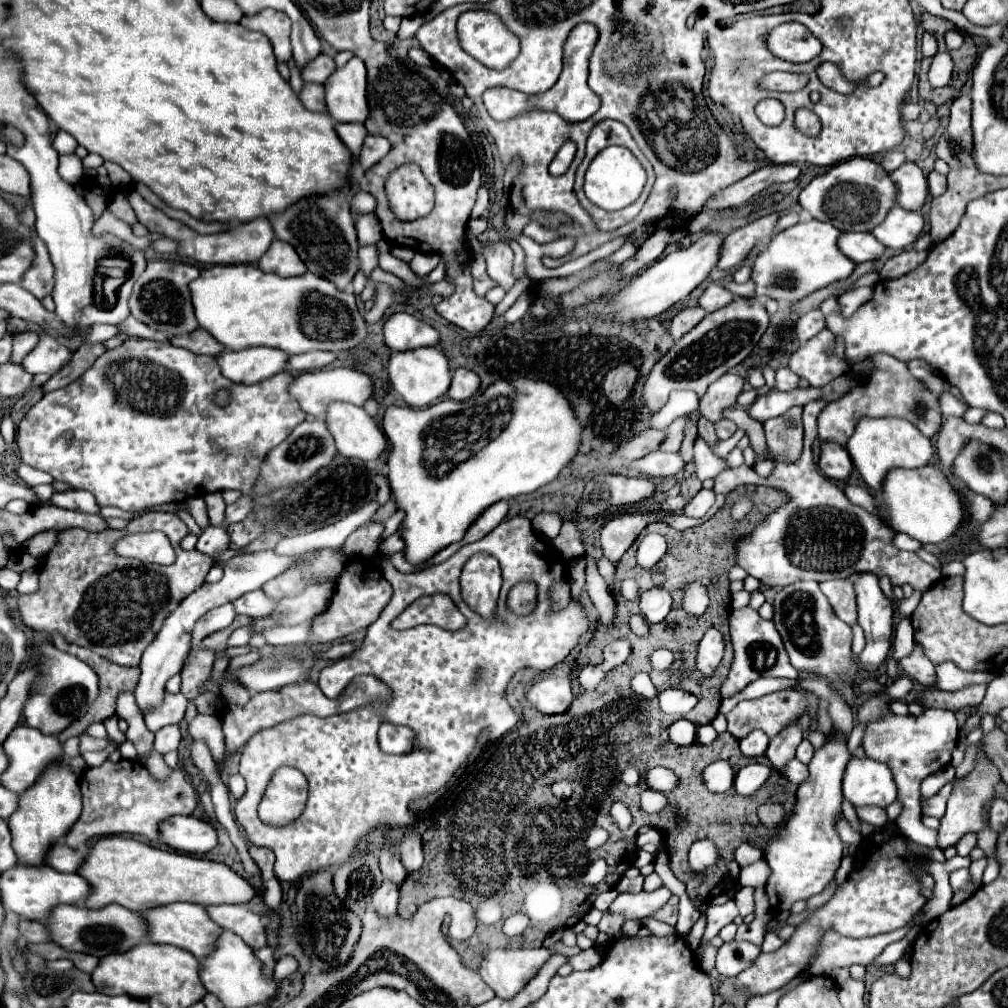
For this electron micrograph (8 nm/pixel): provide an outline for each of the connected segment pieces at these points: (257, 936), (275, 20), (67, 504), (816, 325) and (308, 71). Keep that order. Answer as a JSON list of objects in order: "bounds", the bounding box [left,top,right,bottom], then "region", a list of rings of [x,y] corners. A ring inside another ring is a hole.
[{"bounds":[207,905,267,949],"region":[[[213,905],[207,907],[209,917],[223,929],[239,935],[253,949],[267,947],[267,929],[261,917],[243,905]]]},{"bounds":[241,9,291,63],"region":[[[263,9],[261,13],[253,17],[243,17],[241,25],[251,31],[265,33],[275,49],[277,61],[287,63],[291,59],[291,43],[289,43],[289,33],[291,33],[291,19],[275,9]]]},{"bounds":[51,491,99,513],"region":[[[65,491],[55,493],[51,497],[51,503],[61,509],[75,509],[83,513],[99,513],[99,505],[95,503],[95,497],[89,491]]]},{"bounds":[795,309,825,341],"region":[[[819,309],[809,311],[807,315],[799,317],[799,321],[795,323],[795,335],[799,341],[809,341],[823,329],[825,329],[825,317]]]},{"bounds":[301,53,335,85],"region":[[[321,53],[311,63],[307,63],[307,67],[303,67],[301,77],[307,83],[319,83],[319,85],[323,85],[333,71],[335,71],[335,61],[329,55]]]}]

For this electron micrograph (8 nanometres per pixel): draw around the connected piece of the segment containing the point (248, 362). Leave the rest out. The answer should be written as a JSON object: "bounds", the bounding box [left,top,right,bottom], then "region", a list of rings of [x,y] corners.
{"bounds":[217,347,287,383],"region":[[[251,347],[243,351],[223,351],[217,361],[227,379],[233,383],[259,383],[287,367],[287,353],[267,347]]]}

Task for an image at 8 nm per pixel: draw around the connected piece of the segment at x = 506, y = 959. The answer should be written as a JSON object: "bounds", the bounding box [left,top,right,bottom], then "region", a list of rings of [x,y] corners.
{"bounds":[479,947,555,999],"region":[[[547,947],[491,949],[479,963],[479,975],[497,997],[511,999],[527,985],[537,967],[541,967],[551,955],[555,955],[555,951]]]}

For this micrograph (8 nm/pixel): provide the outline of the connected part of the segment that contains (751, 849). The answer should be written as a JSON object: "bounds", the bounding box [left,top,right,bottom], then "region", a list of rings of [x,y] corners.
{"bounds":[735,843,763,867],"region":[[[741,843],[741,845],[735,849],[735,861],[737,861],[741,867],[751,865],[751,863],[755,863],[755,861],[761,859],[761,857],[763,857],[761,849],[757,849],[757,847],[751,845],[751,843]]]}

